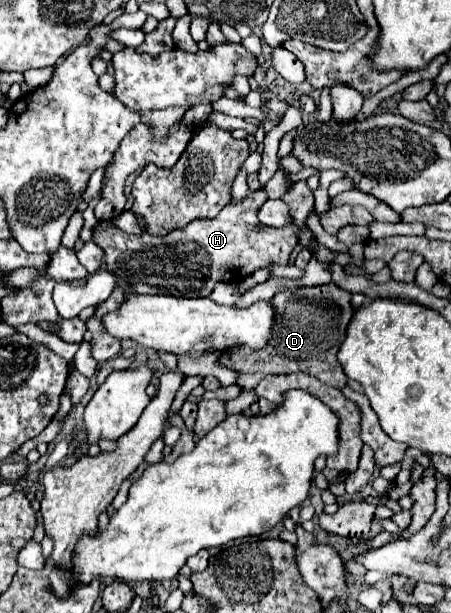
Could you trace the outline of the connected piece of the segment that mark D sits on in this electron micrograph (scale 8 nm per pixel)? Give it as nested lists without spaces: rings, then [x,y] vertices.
[[[330,282],[324,286],[278,292],[272,302],[278,308],[278,324],[274,326],[274,336],[270,344],[262,348],[262,352],[254,352],[250,348],[232,348],[230,352],[226,352],[226,364],[238,372],[236,384],[242,390],[254,390],[256,382],[268,374],[304,372],[316,376],[328,386],[346,386],[348,378],[336,354],[342,344],[342,334],[346,338],[346,328],[354,314],[350,292]]]

